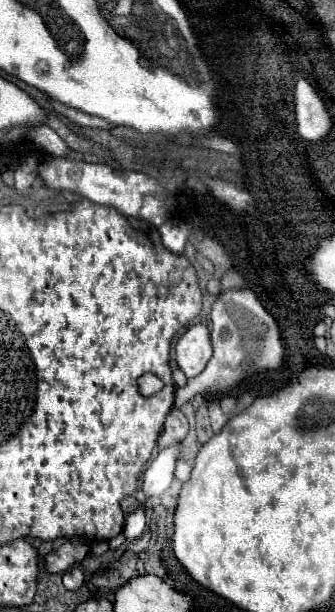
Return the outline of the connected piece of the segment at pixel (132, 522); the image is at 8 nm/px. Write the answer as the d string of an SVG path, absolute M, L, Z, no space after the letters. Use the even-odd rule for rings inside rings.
M141 505L129 513L123 533L127 539L137 539L137 537L141 537L143 529L145 529L145 505Z

